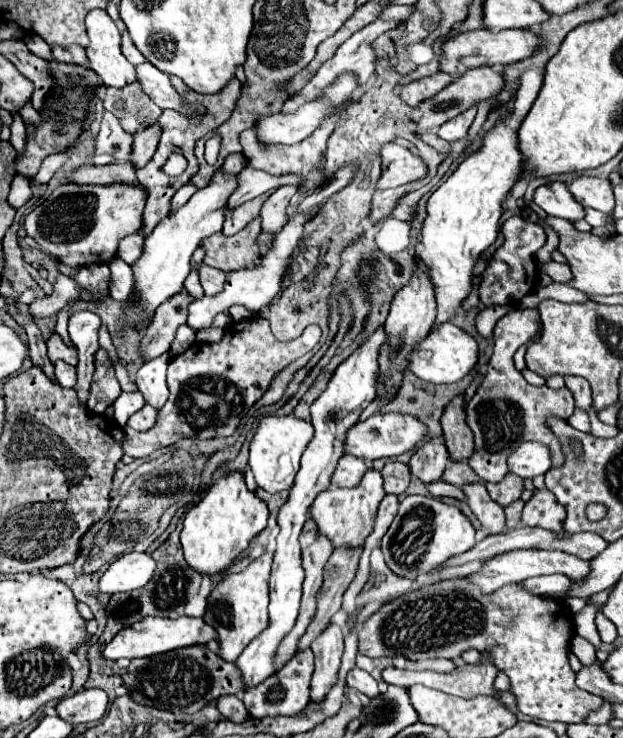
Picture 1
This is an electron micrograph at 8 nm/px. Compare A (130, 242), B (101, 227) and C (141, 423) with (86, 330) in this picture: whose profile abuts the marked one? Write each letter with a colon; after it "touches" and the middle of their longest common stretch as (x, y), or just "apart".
A: apart
B: apart
C: apart

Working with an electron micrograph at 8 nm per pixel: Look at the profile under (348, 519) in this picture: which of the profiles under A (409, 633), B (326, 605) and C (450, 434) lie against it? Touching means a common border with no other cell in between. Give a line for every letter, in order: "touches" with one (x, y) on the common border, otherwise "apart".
A: apart
B: touches (348, 548)
C: apart

